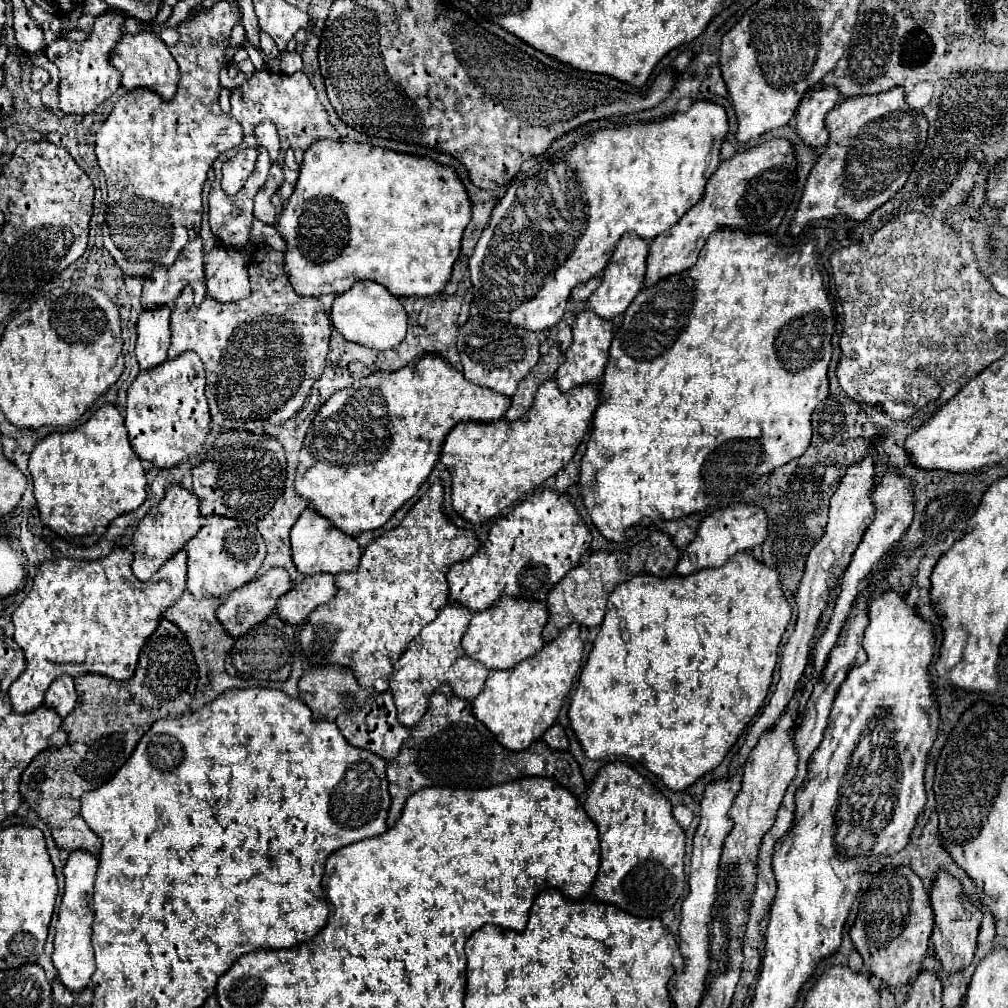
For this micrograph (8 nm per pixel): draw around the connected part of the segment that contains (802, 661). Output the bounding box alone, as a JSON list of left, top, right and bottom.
[746,454,876,746]

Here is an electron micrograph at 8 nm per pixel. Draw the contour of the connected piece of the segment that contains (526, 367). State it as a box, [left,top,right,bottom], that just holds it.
[458,316,546,396]

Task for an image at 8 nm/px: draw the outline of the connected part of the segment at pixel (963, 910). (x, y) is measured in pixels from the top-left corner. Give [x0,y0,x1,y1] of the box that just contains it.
[930,874,982,974]

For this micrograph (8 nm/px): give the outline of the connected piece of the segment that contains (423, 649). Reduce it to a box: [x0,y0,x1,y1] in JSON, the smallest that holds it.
[390,602,488,728]

